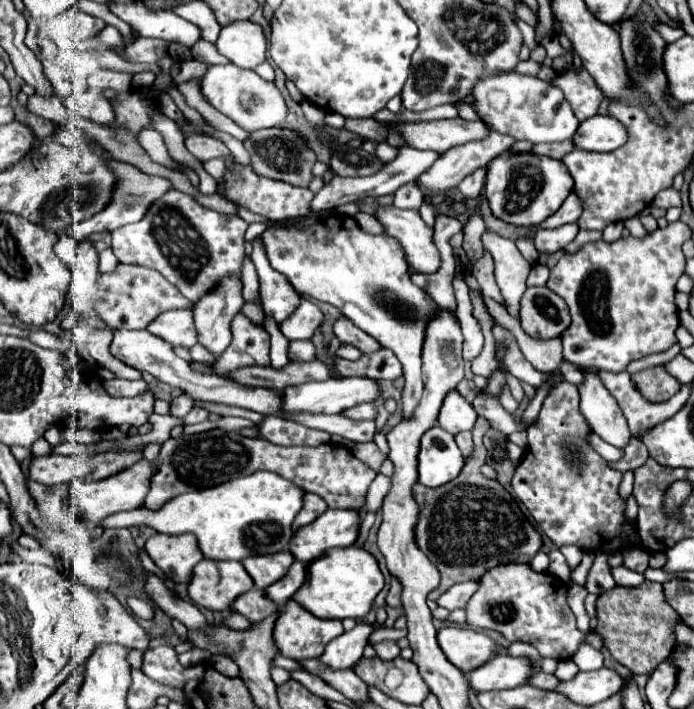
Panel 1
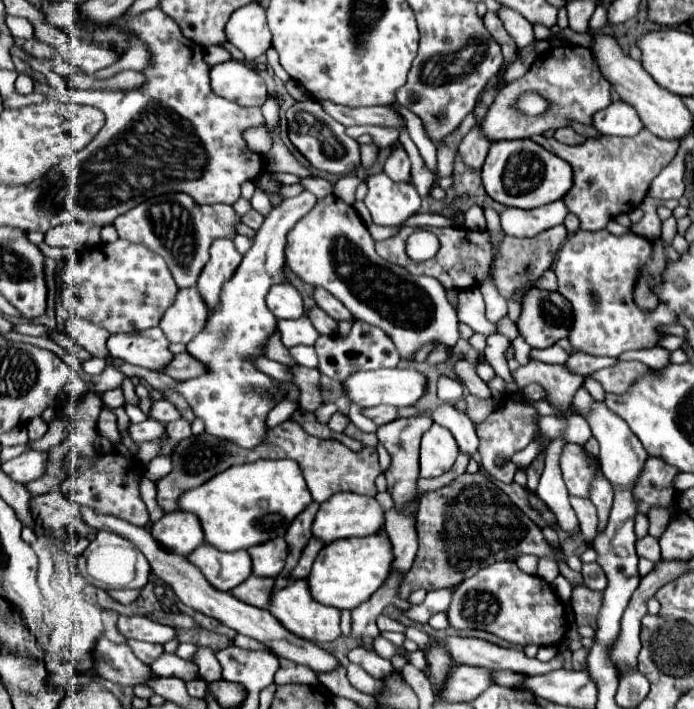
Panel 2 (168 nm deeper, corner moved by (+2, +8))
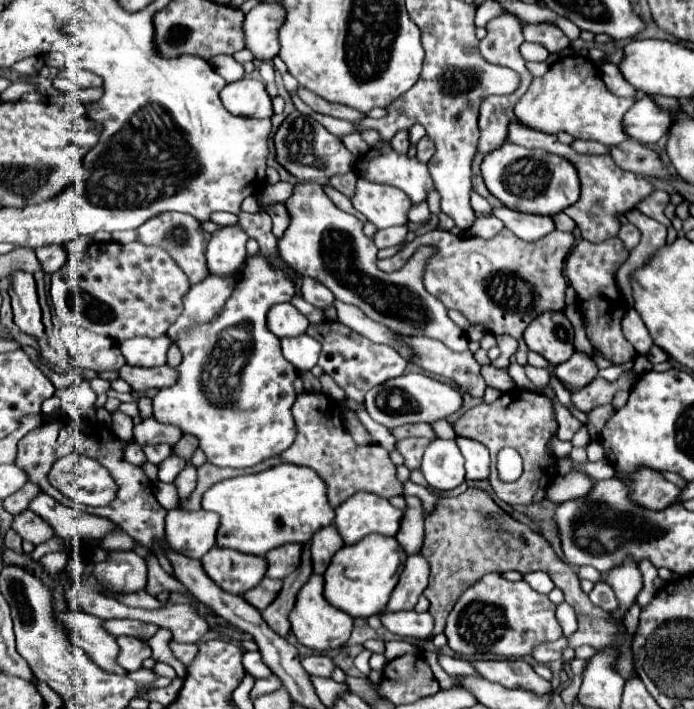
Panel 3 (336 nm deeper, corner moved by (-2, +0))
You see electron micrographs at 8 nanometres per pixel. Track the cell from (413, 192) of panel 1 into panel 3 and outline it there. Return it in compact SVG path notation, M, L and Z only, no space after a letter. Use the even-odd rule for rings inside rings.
M401 130L391 138L391 146L397 152L407 152L409 150L409 130Z

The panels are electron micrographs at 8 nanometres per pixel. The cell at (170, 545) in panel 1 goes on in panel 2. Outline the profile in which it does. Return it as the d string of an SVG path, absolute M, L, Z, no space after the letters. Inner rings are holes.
M169 512L151 526L151 536L167 550L179 556L189 556L203 544L203 530L193 514Z

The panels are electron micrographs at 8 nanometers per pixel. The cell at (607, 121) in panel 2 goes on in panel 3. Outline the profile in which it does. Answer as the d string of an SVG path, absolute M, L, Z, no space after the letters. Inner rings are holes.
M649 96L637 100L623 118L625 132L641 144L653 144L663 138L673 124L673 114L661 110Z

